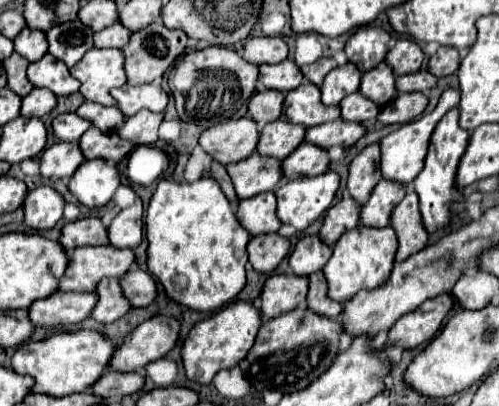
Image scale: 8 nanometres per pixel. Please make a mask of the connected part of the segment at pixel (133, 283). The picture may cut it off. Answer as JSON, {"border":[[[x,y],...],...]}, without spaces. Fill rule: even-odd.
{"border":[[[131,269],[121,279],[121,291],[131,307],[147,307],[155,299],[157,285],[149,273],[141,269]]]}

